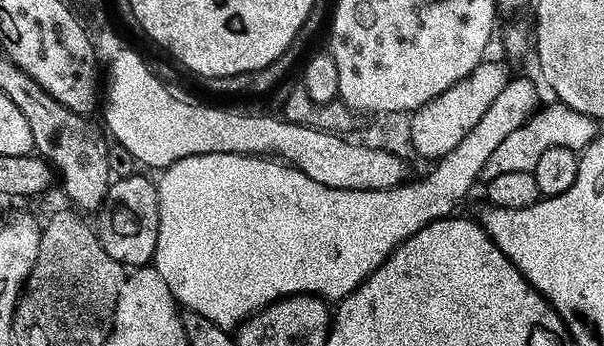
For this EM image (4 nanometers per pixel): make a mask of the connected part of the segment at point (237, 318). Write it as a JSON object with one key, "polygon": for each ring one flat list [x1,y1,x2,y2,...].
{"polygon":[[511,77,506,83,504,92,492,100,485,111,484,116,480,116,480,121,474,125,452,148,452,152,445,154,443,158,437,159,430,170,427,178,422,178,419,182,407,180,400,186,390,186,387,190,345,190,344,188,332,188,304,176,304,172,294,169,289,164,283,164,278,160,271,160,266,156,251,156,249,154,201,154,200,156,188,156,176,164,166,167,161,171,157,179,158,203,160,204,160,224,158,225,158,239,156,240,156,252,154,253,153,267,164,276,164,284,174,294,174,301,185,307,186,310,195,310,200,316,212,320,217,326,223,328,237,328,250,317,251,314,257,314,258,311,269,306,272,302,277,302,279,298,285,298,288,294,317,294,319,298,325,298,327,303,337,304,351,294,365,278,380,264,384,264,387,256,396,249,401,242,407,242,420,228,432,224,441,218,451,217,458,206,466,198,466,193,473,188,482,178,482,169,488,156,508,137,508,132,516,132,520,124,524,124,531,118,534,111,539,109,538,90,526,78]]}

